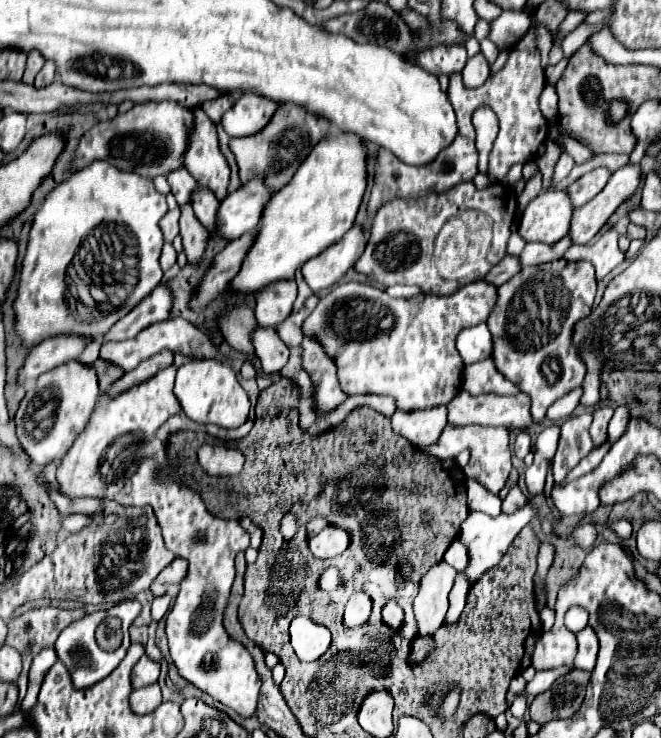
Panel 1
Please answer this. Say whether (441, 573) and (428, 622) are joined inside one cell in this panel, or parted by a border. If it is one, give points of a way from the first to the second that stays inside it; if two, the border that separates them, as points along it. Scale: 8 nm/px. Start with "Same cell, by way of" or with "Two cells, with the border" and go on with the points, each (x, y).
Same cell, by way of (430, 597)

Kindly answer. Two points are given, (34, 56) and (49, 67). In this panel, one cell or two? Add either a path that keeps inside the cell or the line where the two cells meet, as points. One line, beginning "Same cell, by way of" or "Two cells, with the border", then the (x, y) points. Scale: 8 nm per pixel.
Two cells, with the border (34, 84), (35, 77), (37, 76), (37, 73), (39, 73), (39, 71), (43, 68), (44, 62), (46, 60)

